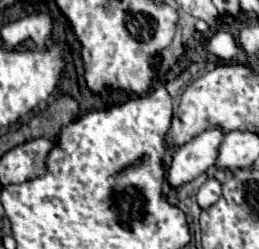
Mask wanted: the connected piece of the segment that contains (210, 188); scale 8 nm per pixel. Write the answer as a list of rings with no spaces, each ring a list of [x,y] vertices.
[[[210,177],[210,179],[198,189],[196,199],[198,199],[198,205],[200,205],[202,209],[206,209],[206,207],[210,207],[212,203],[216,203],[216,201],[220,199],[220,195],[222,195],[222,191],[220,191],[218,179]]]

